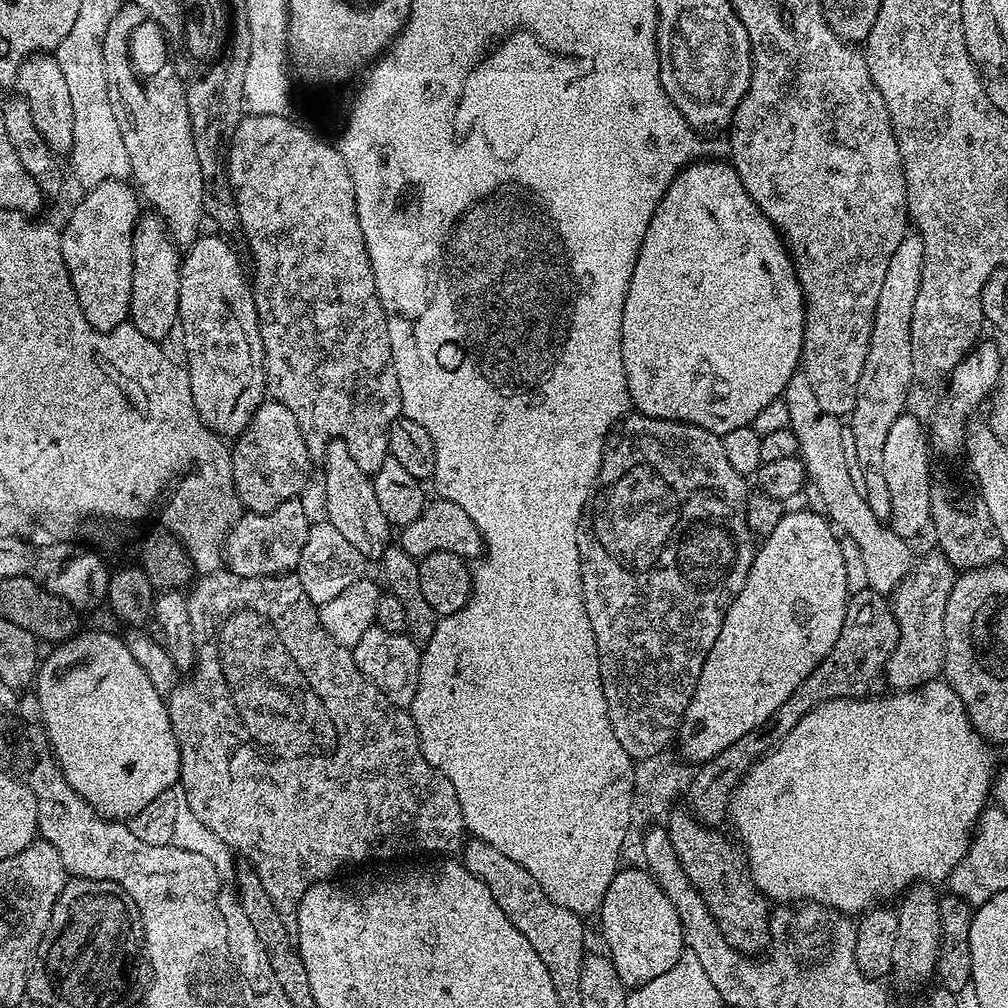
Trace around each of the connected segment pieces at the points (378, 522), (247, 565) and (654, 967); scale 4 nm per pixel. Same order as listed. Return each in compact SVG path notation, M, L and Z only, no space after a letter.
M333 438L324 449L324 508L328 511L327 523L338 530L338 534L346 537L346 542L358 550L369 561L379 561L385 548L389 547L388 531L390 525L386 514L378 506L378 498L374 494L372 476L358 466L358 462L350 454L350 446L346 446L343 438Z
M299 499L287 500L269 512L248 512L232 525L224 542L223 559L227 571L239 576L279 576L295 569L302 558L302 546L306 546L306 534L310 527L308 512Z
M621 867L610 882L598 909L604 927L604 944L618 978L625 986L639 986L661 977L674 966L685 950L684 931L678 910L670 906L670 898L643 867Z

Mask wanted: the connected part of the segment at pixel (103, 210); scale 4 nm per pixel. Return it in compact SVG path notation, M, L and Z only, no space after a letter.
M107 180L87 189L83 195L80 205L69 214L68 225L60 232L62 258L86 322L90 322L90 326L97 332L109 332L129 319L128 307L132 289L132 235L136 229L136 221L142 215L141 201L138 199L137 189L123 180Z

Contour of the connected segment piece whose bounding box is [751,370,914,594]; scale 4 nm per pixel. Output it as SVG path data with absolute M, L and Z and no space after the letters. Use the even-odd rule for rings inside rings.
M798 370L786 382L786 390L782 399L770 402L772 412L762 410L758 418L754 418L751 427L759 434L782 430L790 425L793 434L798 438L798 453L804 462L804 470L810 484L816 487L820 500L824 503L822 512L825 517L843 535L854 538L858 550L862 550L862 559L866 565L868 587L876 592L891 594L904 581L913 563L914 555L908 549L909 541L903 536L894 534L894 530L885 521L876 517L866 502L861 485L854 475L850 463L850 448L846 443L846 428L841 417L826 414L822 406L818 406L818 397L810 390L810 378L806 378L803 370ZM786 406L788 412L780 412L780 407Z

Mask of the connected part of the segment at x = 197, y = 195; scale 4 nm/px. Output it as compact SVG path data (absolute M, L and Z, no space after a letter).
M125 2L118 14L110 18L110 26L106 26L106 38L102 42L106 86L110 107L114 109L118 130L122 130L122 143L126 145L126 154L130 158L131 179L139 185L139 195L145 201L148 199L156 215L164 219L168 237L177 248L187 250L200 239L200 219L203 221L206 216L202 167L194 150L187 96L176 96L176 92L172 92L164 104L152 104L152 100L148 100L148 92L144 92L144 88L132 80L132 72L128 72L128 60L124 60L128 28L132 28L132 24L140 24L143 16L142 6Z

